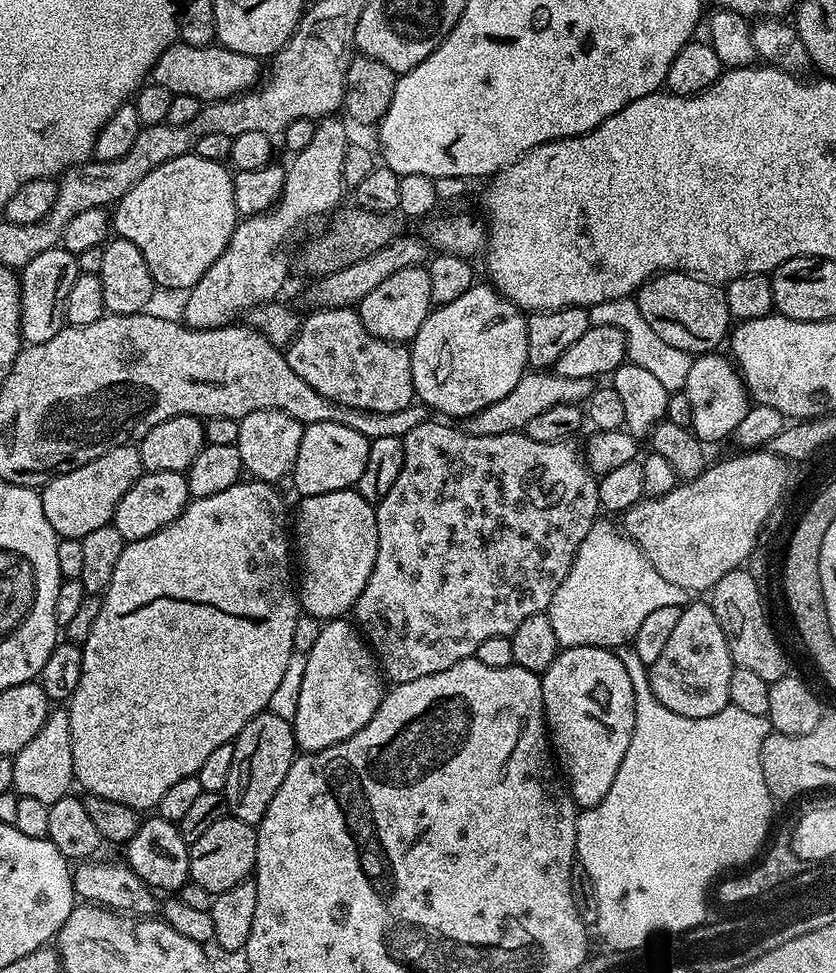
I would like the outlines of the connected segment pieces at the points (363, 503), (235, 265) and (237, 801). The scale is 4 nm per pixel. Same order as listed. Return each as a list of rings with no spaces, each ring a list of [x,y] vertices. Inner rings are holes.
[[[350,488],[334,490],[330,494],[305,496],[299,502],[300,509],[294,512],[294,548],[298,553],[298,595],[301,609],[321,622],[347,617],[356,607],[358,594],[366,590],[370,570],[374,570],[374,558],[378,558],[376,509],[359,492]]]
[[[339,118],[321,119],[314,130],[314,138],[310,146],[291,157],[292,165],[288,164],[285,171],[284,190],[280,200],[267,212],[256,216],[245,216],[232,231],[230,242],[218,258],[214,258],[214,266],[198,278],[196,285],[187,289],[188,301],[184,304],[183,323],[190,328],[224,328],[227,324],[239,321],[251,308],[259,304],[268,304],[277,299],[288,280],[288,251],[292,243],[300,236],[300,231],[315,220],[331,217],[341,207],[346,185],[342,178],[342,158],[346,158],[346,150],[350,143],[349,125]]]
[[[267,710],[259,712],[257,716],[250,718],[250,722],[246,722],[246,726],[242,726],[231,746],[234,750],[234,762],[230,762],[230,778],[223,790],[224,800],[234,818],[256,826],[266,814],[270,798],[278,794],[282,778],[286,778],[290,766],[297,758],[298,749],[292,721],[278,718],[278,714]]]

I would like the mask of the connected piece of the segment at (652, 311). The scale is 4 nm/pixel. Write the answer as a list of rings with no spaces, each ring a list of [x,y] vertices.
[[[661,272],[646,281],[634,296],[642,318],[658,333],[658,338],[693,354],[715,352],[730,336],[733,323],[724,289],[719,283],[690,272]]]

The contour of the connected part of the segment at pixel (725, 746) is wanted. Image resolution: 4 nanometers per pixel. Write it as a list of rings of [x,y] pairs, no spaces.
[[[630,646],[615,649],[618,662],[630,674],[630,686],[634,686],[634,734],[630,734],[630,747],[626,749],[626,758],[622,758],[622,766],[618,766],[618,774],[614,774],[614,783],[610,786],[606,798],[598,802],[598,806],[583,809],[576,818],[576,859],[585,867],[586,874],[593,880],[594,893],[598,898],[598,918],[595,927],[608,939],[607,947],[613,949],[617,945],[634,945],[644,940],[648,932],[656,928],[680,928],[693,924],[703,912],[703,893],[705,880],[712,872],[722,867],[747,865],[752,855],[761,851],[760,843],[770,836],[768,823],[772,820],[774,801],[768,793],[766,782],[762,778],[760,751],[762,742],[768,736],[770,725],[767,716],[750,714],[746,710],[734,707],[718,710],[718,714],[710,714],[710,718],[682,718],[682,714],[674,714],[674,710],[666,710],[662,702],[654,698],[648,685],[648,668],[638,658],[638,654]]]

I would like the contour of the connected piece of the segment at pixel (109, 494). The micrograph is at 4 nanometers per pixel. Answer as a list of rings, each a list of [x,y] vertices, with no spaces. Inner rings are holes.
[[[130,443],[111,448],[106,454],[86,462],[86,466],[58,474],[39,489],[46,522],[54,526],[57,537],[66,540],[81,540],[94,530],[109,527],[118,502],[122,502],[122,494],[126,494],[126,490],[130,490],[130,486],[134,486],[134,482],[138,482],[144,473],[139,447]]]

